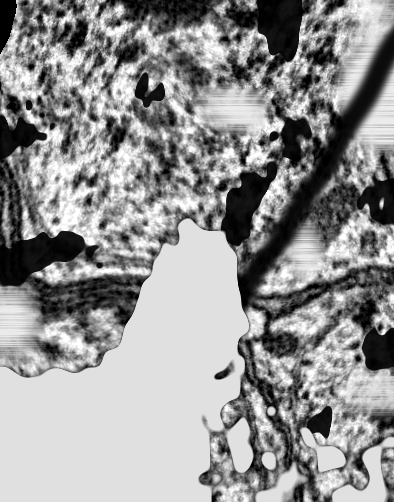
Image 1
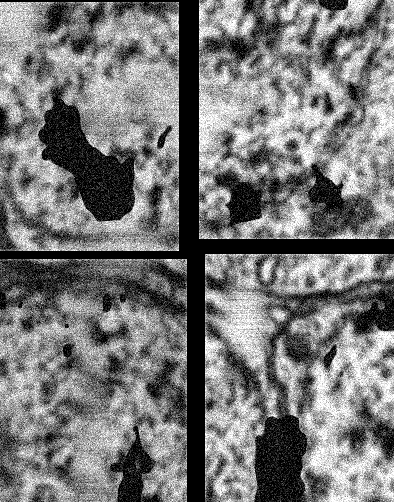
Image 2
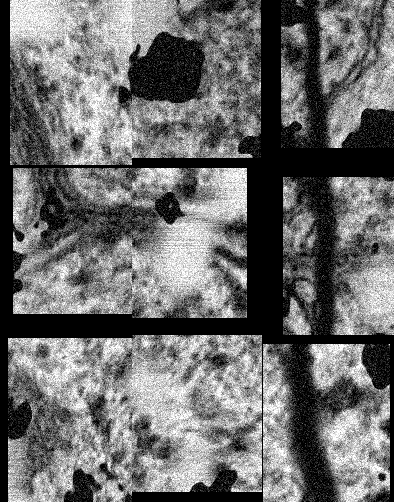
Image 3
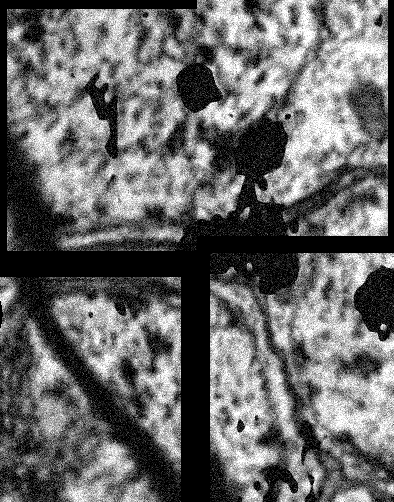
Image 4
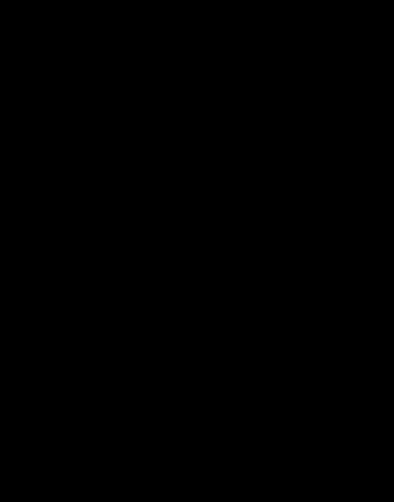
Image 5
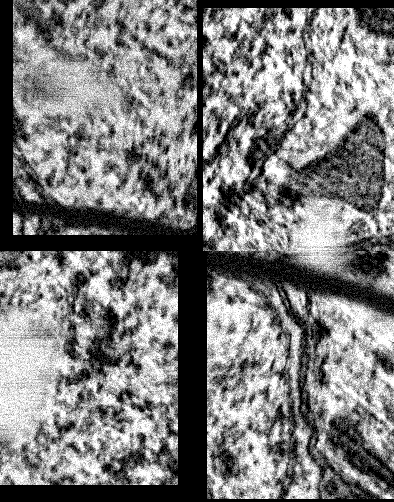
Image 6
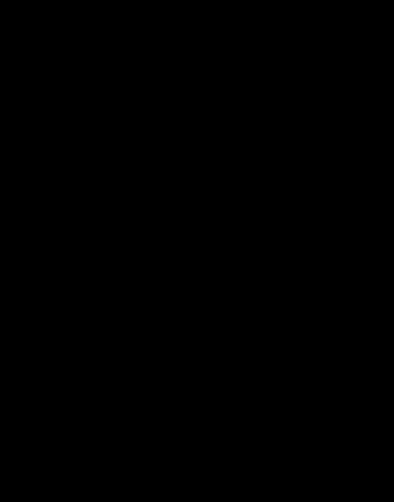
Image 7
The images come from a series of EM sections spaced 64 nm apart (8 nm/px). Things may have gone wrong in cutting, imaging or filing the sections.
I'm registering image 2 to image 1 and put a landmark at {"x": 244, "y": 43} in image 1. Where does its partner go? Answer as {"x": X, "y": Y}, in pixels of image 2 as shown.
{"x": 251, "y": 17}

